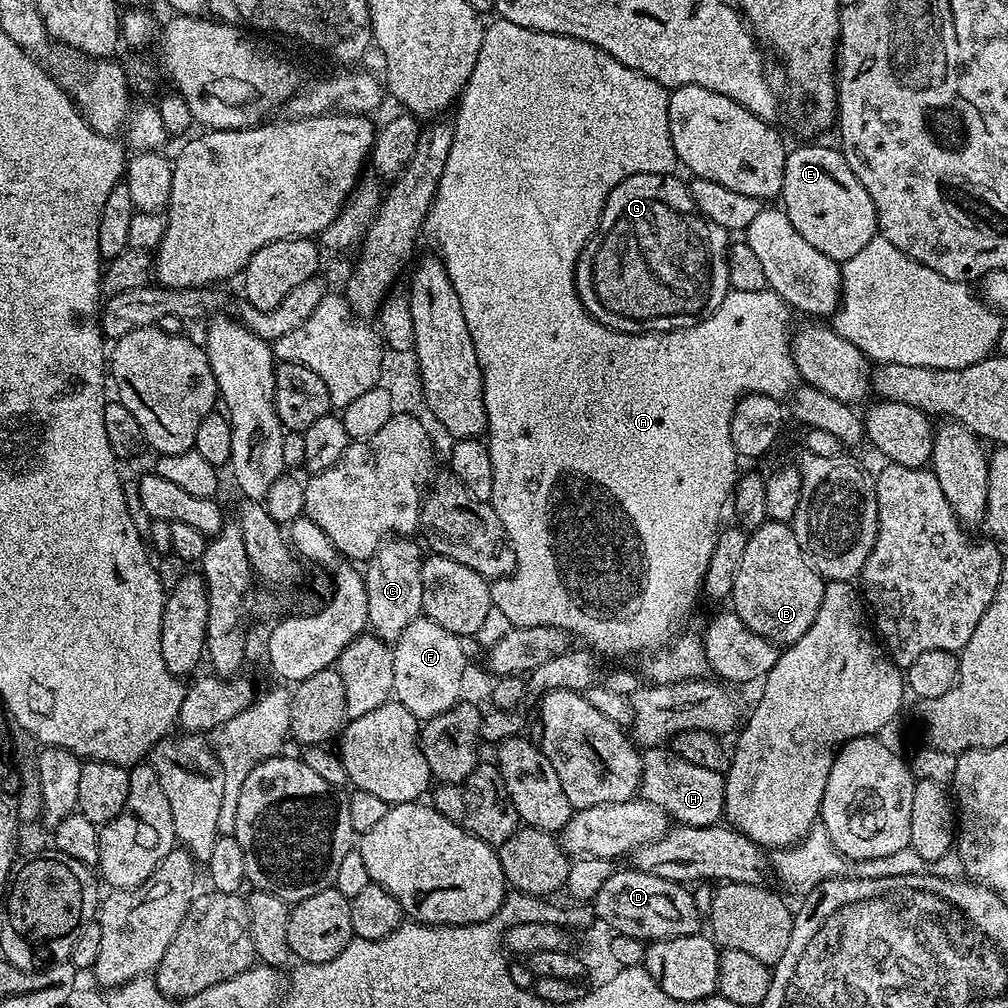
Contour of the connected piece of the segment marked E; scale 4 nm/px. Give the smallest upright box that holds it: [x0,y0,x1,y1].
[780,144,878,262]

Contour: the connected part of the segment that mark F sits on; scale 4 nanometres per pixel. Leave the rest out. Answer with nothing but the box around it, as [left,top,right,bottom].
[392,614,464,722]

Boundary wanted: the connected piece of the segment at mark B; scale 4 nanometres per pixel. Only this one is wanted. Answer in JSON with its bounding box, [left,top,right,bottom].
[730,519,825,646]

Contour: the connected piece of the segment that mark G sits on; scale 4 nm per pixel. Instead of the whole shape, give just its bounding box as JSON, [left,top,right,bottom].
[576,172,730,332]

